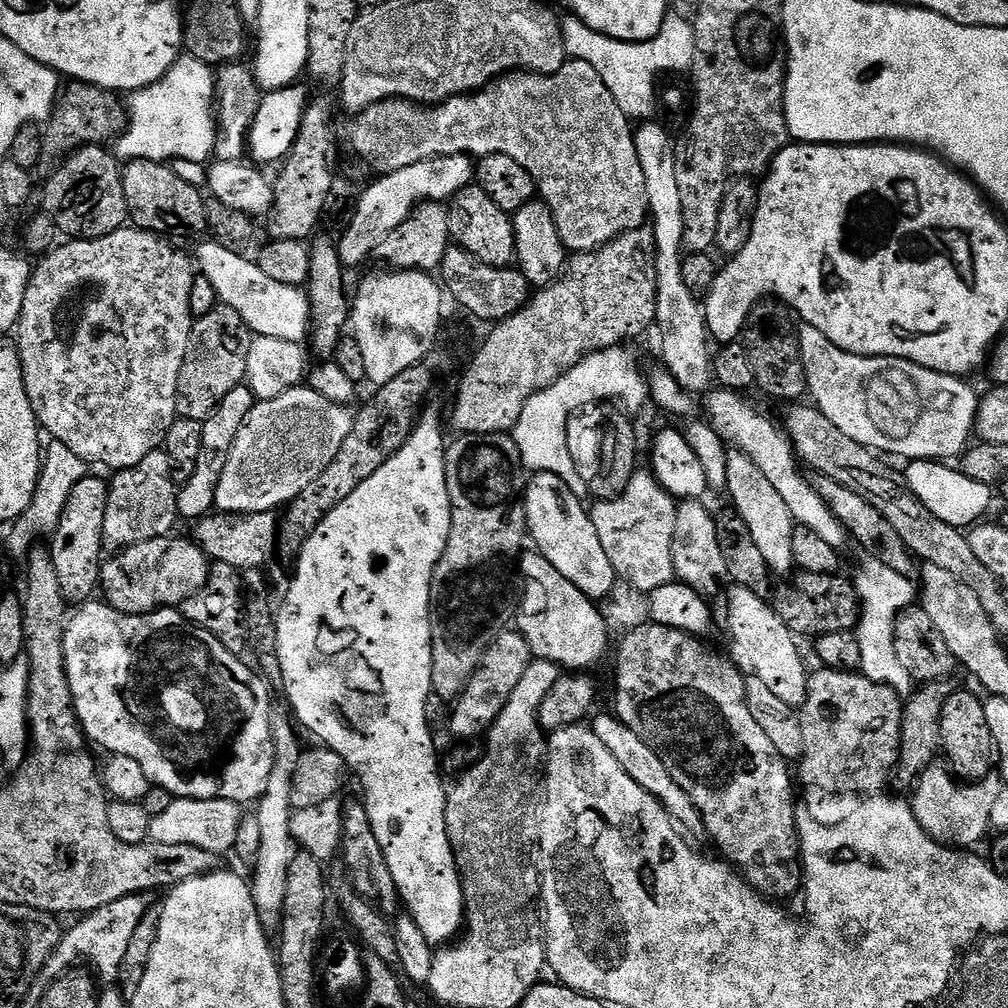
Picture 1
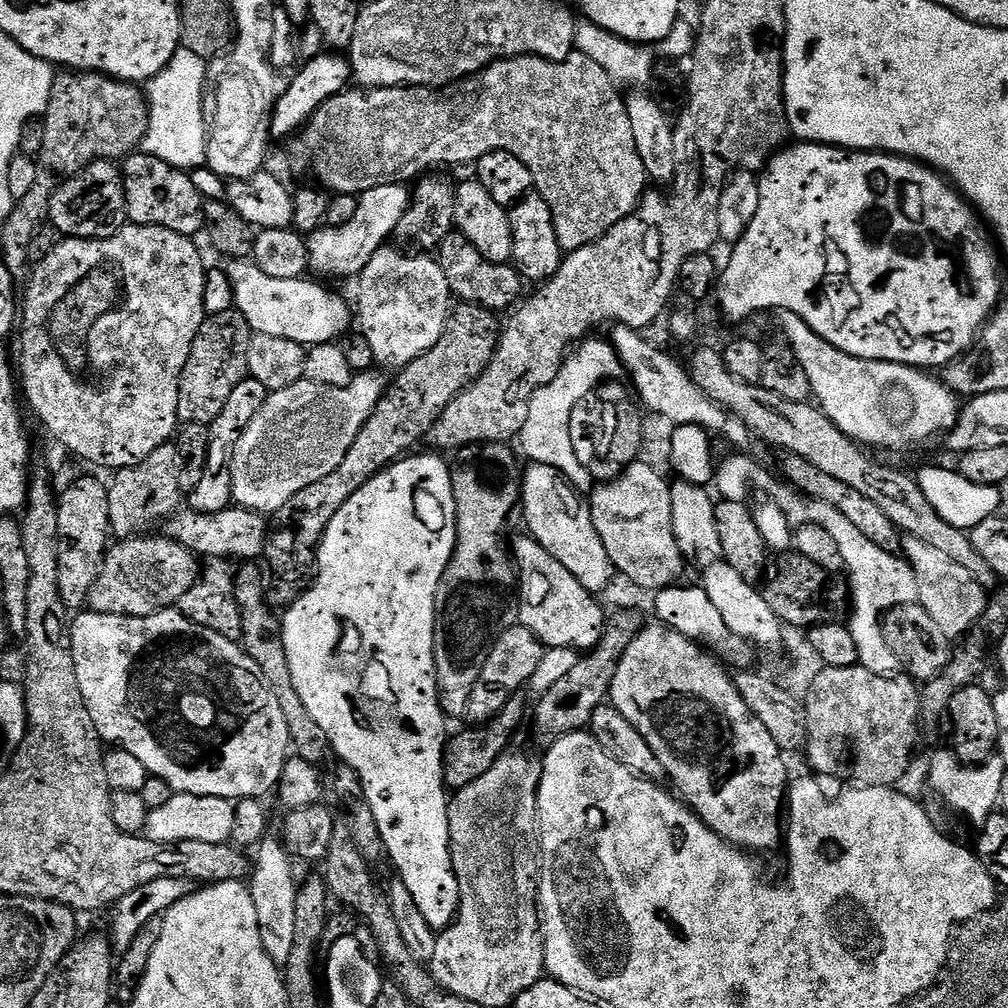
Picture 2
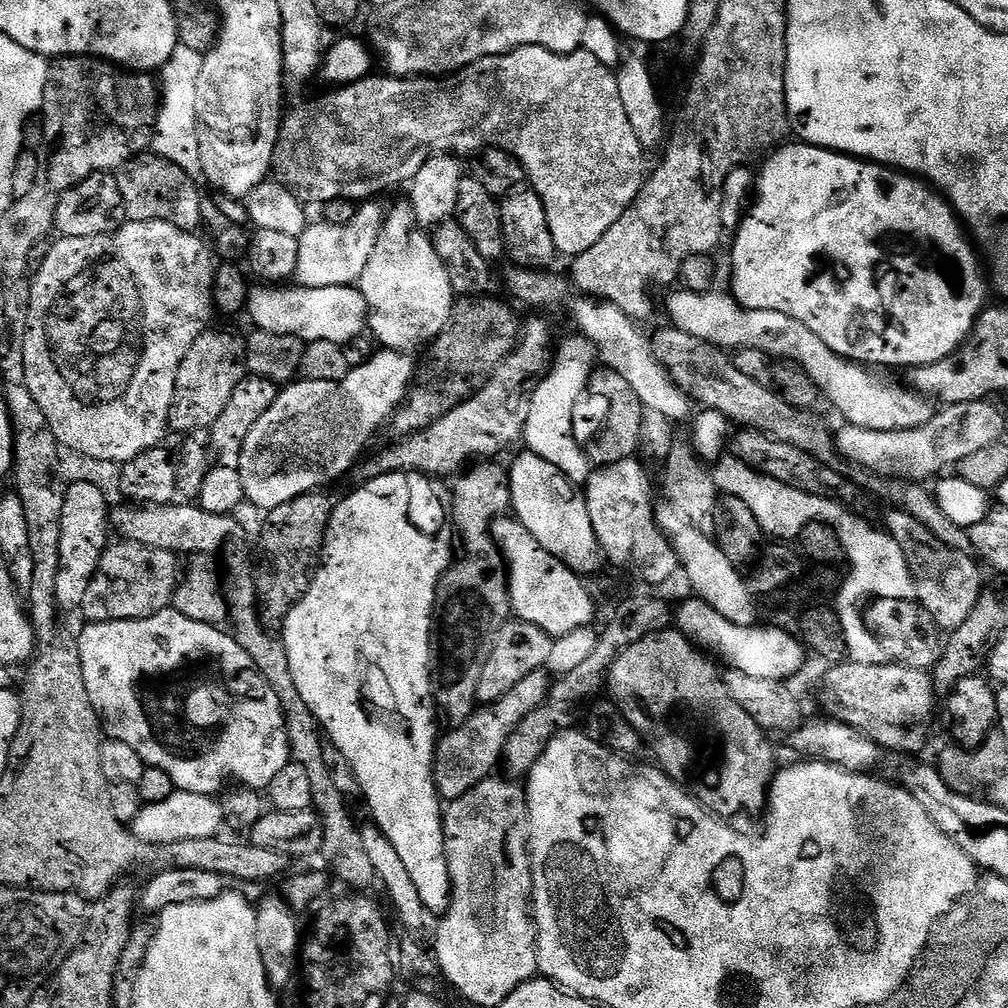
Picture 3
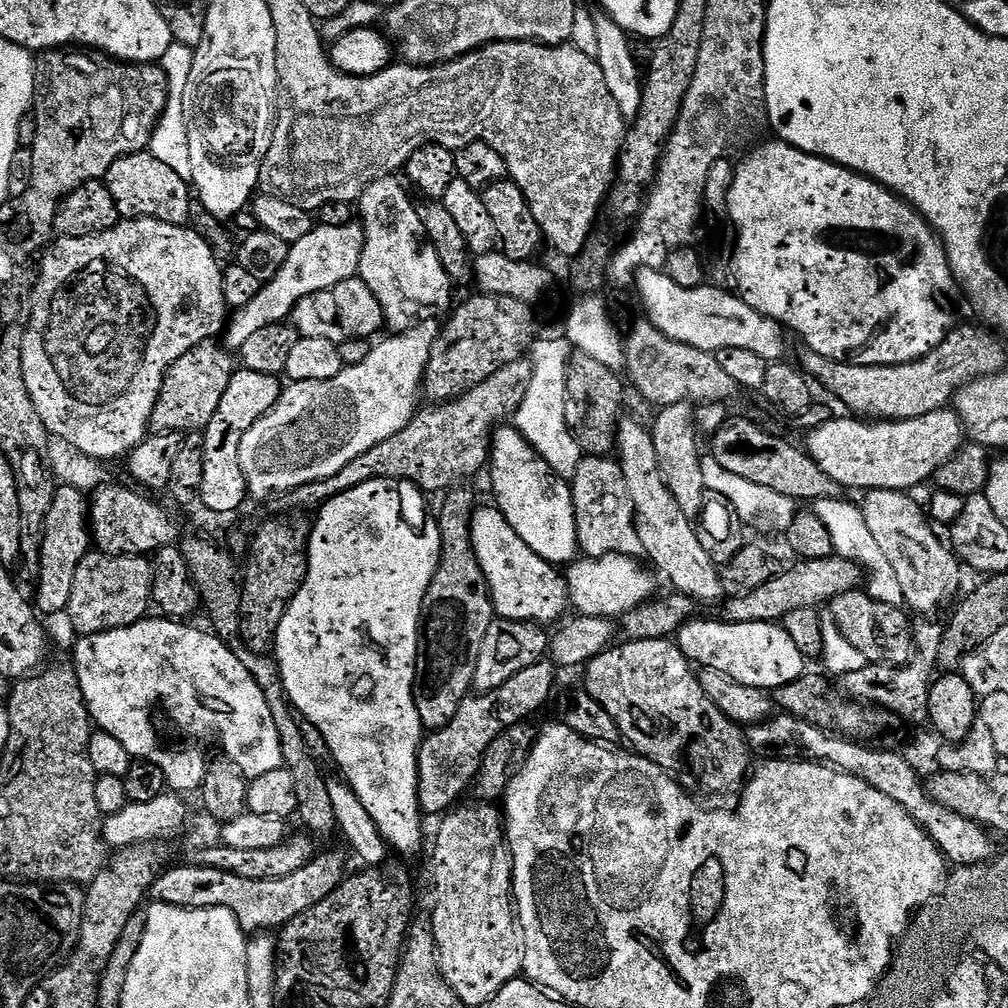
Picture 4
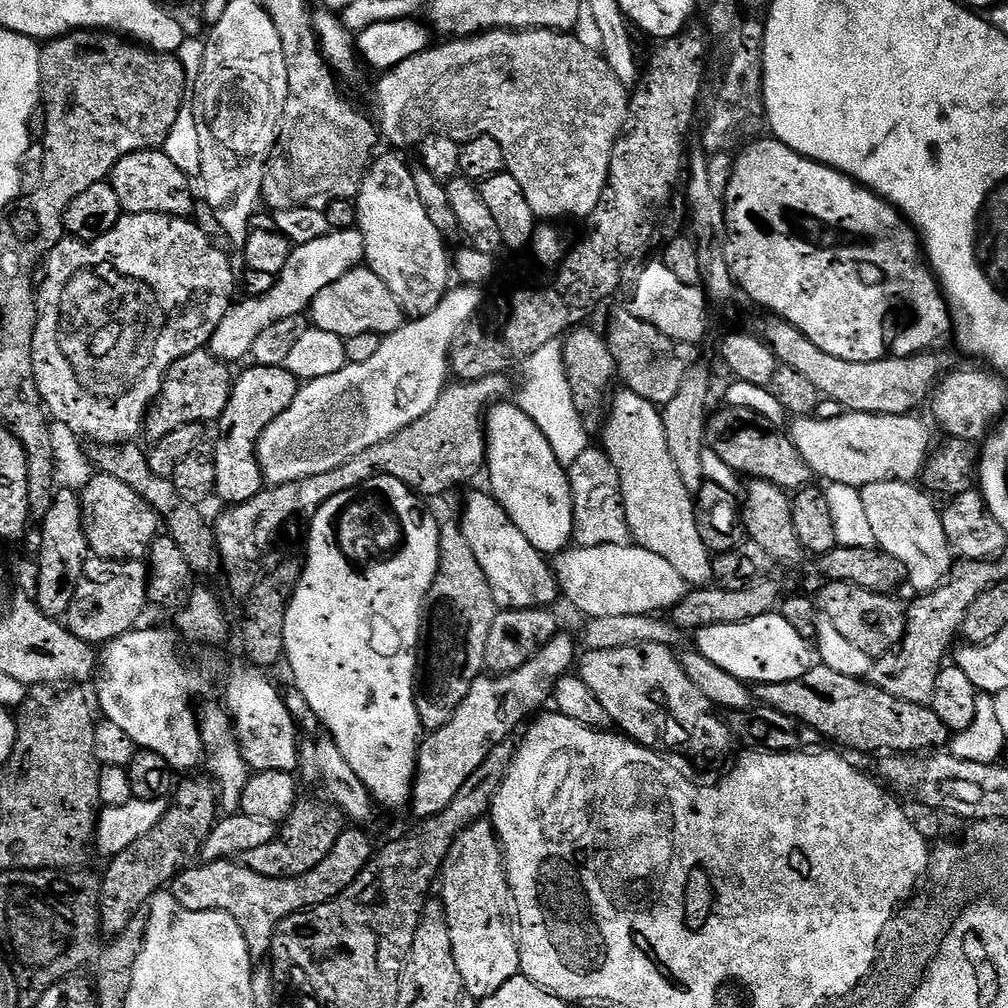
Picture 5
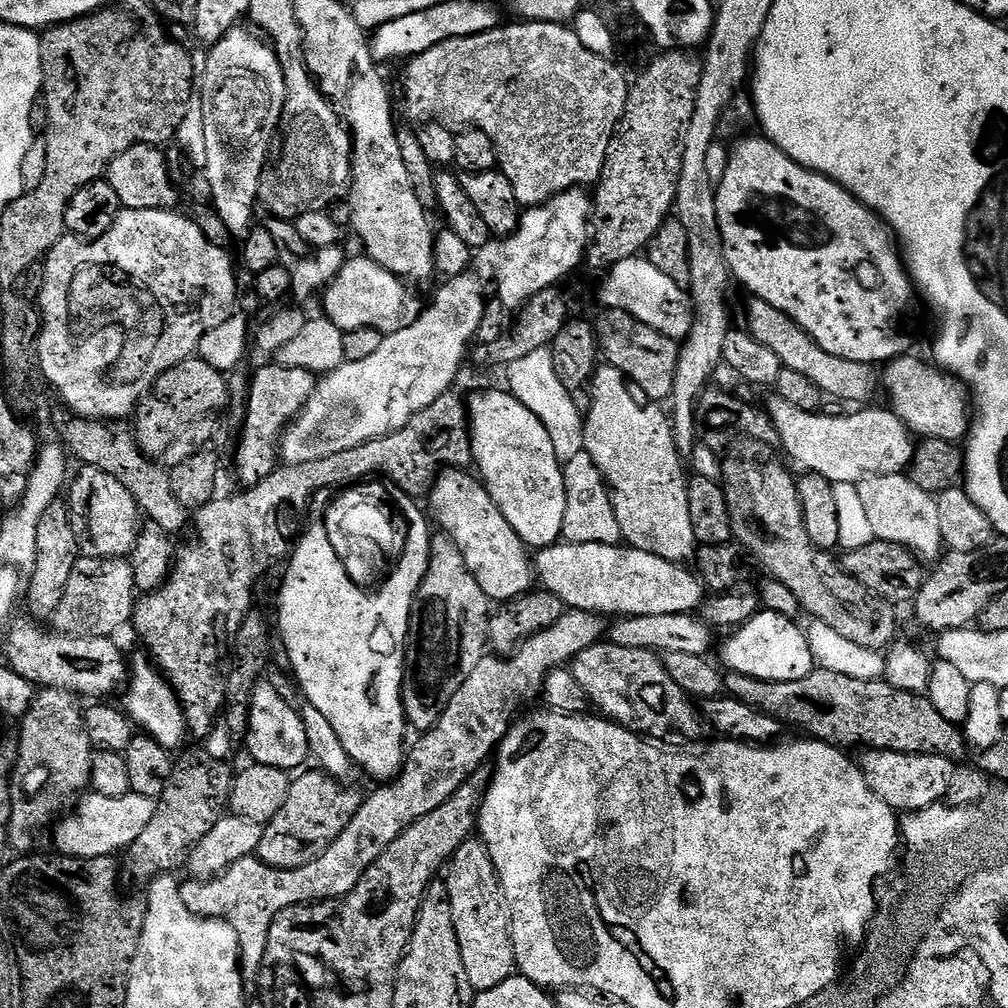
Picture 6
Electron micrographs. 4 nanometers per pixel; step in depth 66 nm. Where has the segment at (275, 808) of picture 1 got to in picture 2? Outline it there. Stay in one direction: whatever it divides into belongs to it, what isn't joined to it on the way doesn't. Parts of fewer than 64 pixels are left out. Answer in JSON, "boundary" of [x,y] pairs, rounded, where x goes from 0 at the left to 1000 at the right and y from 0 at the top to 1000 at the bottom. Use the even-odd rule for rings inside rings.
{"boundary":[[[267,827],[255,838],[246,882],[255,904],[256,925],[261,941],[272,956],[280,960],[286,954],[292,934],[296,873],[292,871],[290,851],[277,830]]]}

